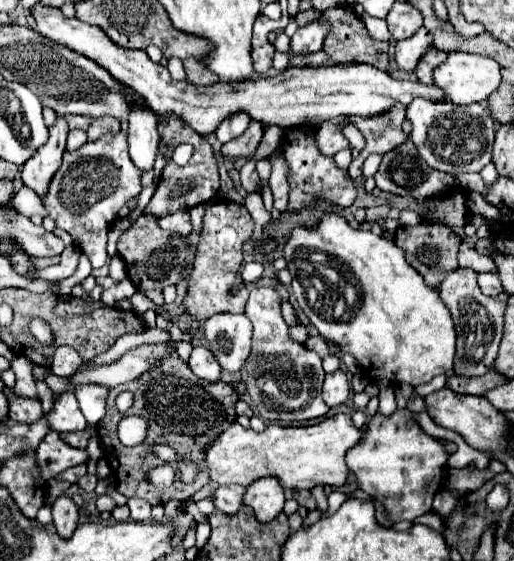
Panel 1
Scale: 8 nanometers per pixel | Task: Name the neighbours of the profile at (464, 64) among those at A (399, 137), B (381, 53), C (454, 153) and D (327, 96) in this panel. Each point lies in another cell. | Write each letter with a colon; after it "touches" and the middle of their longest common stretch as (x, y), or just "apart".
A: apart
B: apart
C: touches (463, 104)
D: touches (442, 90)

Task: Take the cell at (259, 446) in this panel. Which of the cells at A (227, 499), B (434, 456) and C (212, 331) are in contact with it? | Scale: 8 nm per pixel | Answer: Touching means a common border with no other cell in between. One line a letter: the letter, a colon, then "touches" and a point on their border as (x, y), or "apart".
A: touches (233, 484)
B: touches (350, 449)
C: apart

